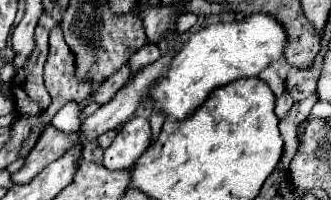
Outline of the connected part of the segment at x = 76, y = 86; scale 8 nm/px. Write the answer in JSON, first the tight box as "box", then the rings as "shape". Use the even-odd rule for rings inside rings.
{"box":[21,27,91,157],"shape":[[[55,27],[49,33],[49,57],[47,57],[47,63],[45,63],[45,85],[47,85],[47,91],[49,91],[53,103],[43,113],[41,127],[31,131],[31,137],[21,151],[21,157],[25,157],[29,153],[29,149],[35,145],[43,125],[53,119],[59,105],[63,105],[67,101],[83,101],[91,95],[91,83],[81,83],[81,81],[75,79],[73,61],[75,61],[73,53],[67,49],[67,43],[63,41],[61,29]]]}

